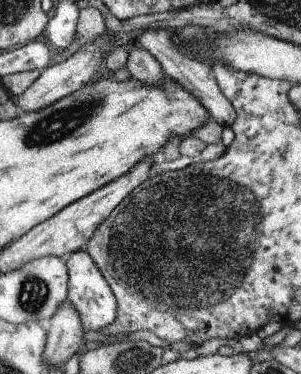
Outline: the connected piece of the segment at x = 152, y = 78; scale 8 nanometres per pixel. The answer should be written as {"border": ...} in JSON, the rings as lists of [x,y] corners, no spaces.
{"border":[[[129,43],[127,46],[125,68],[128,73],[147,86],[159,86],[166,77],[164,77],[158,61],[140,45]]]}

